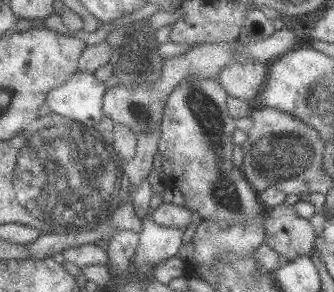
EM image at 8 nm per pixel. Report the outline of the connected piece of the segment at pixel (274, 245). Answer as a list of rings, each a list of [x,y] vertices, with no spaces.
[[[279,204],[275,208],[267,210],[263,219],[264,243],[286,261],[294,260],[299,256],[311,256],[313,243],[315,242],[315,232],[309,220],[300,218],[293,205]]]

